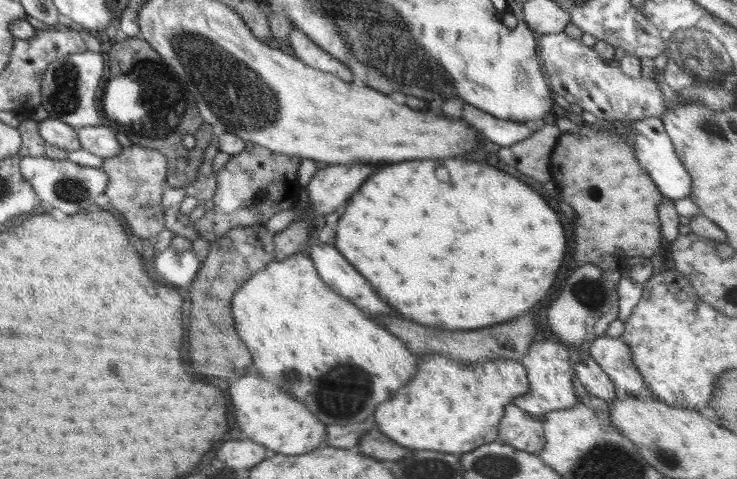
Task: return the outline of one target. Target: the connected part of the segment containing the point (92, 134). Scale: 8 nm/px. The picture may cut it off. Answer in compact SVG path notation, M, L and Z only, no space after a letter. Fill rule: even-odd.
M88 125L77 128L76 135L80 139L80 148L103 159L118 156L122 152L114 130L110 130L108 126Z

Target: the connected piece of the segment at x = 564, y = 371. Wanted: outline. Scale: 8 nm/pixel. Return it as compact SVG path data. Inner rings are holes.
M538 341L528 348L528 352L519 359L526 367L526 374L530 388L522 396L516 397L512 404L528 412L532 417L543 420L543 416L549 412L572 408L578 404L574 393L575 369L570 369L570 351L580 352L578 349L568 350L569 346L554 341Z

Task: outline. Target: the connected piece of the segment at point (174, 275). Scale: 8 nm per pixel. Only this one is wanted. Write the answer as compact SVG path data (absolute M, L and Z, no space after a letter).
M168 247L156 256L154 270L158 276L162 276L166 282L171 282L176 288L186 288L190 286L192 280L198 274L201 262L195 251L192 249L182 252Z

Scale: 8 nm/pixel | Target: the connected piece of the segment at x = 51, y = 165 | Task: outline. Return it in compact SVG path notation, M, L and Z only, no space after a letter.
M25 156L20 160L20 172L24 179L32 184L38 199L60 208L64 214L71 215L78 211L96 209L96 198L104 194L108 185L108 176L100 168L80 166L70 160L58 160L50 157Z

